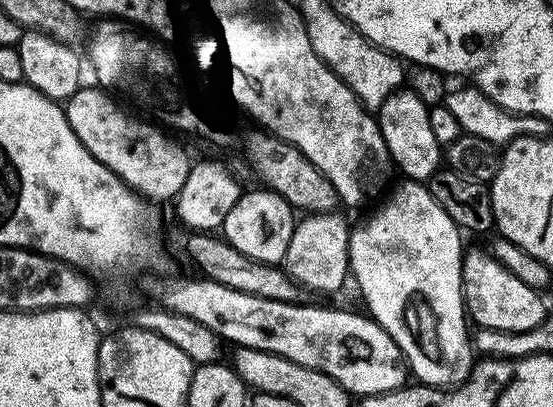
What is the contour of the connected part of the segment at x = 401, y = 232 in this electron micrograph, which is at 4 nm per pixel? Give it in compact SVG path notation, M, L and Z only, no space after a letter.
M409 179L403 183L387 193L388 201L361 228L351 229L347 263L368 303L367 311L376 323L387 330L390 338L394 338L411 375L413 372L415 379L429 388L452 390L468 382L474 367L474 344L470 339L470 320L464 303L462 270L465 249L460 248L462 232L450 214L438 206L427 183Z

